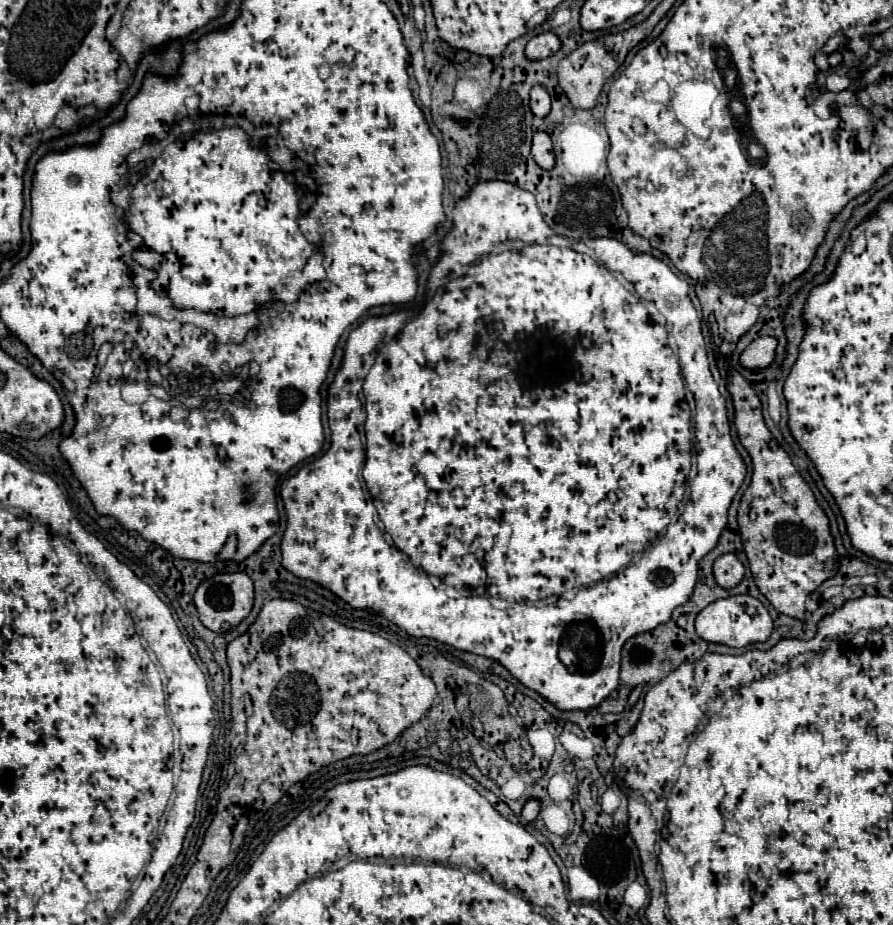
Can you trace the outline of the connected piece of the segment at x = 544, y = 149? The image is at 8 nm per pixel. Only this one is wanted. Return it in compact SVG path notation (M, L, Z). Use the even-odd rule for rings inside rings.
M537 131L533 135L533 147L531 147L531 155L535 159L535 163L541 169L553 169L555 159L553 159L553 147L551 147L551 139L547 133Z

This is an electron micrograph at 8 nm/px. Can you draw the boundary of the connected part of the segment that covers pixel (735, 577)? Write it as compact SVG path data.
M735 553L721 555L713 565L713 575L723 589L733 589L743 581L745 567Z

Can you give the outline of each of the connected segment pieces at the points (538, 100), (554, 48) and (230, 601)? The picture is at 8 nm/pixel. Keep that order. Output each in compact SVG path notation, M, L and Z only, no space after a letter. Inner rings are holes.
M535 85L535 87L531 89L531 103L529 103L529 105L531 105L533 115L543 119L543 117L551 111L551 97L549 97L547 89L541 87L541 85Z
M549 31L549 33L541 33L541 35L533 37L533 39L527 43L525 55L527 55L527 59L531 59L531 61L539 61L539 59L545 59L545 57L555 55L559 49L561 49L559 37Z
M219 573L211 579L205 579L197 587L193 603L197 605L199 619L207 629L219 633L221 621L227 621L233 627L237 627L253 609L253 581L249 579L247 573Z

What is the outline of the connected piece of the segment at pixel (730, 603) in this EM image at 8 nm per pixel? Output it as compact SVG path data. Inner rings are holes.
M733 595L733 597L719 599L719 601L707 605L697 615L695 629L697 629L697 635L705 641L743 649L747 645L765 643L773 631L773 619L759 599L755 599L751 595Z

